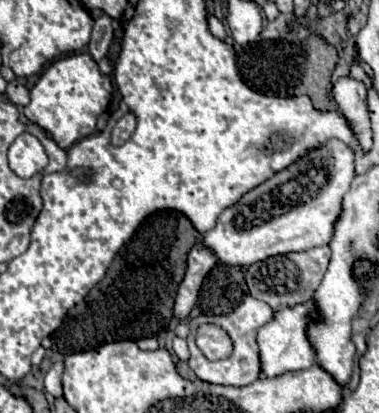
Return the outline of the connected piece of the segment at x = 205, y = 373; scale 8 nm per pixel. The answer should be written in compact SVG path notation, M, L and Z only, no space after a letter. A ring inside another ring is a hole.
M246 296L246 300L230 314L230 316L198 316L194 320L190 320L190 336L188 336L188 348L190 348L190 368L194 370L194 374L210 384L220 384L220 386L248 386L258 378L260 372L260 358L258 358L258 346L256 346L256 330L266 324L272 318L272 308L266 306L266 302L254 300L252 296ZM200 324L216 324L222 330L228 332L228 336L232 338L232 354L224 360L208 360L202 350L196 346L196 330Z

